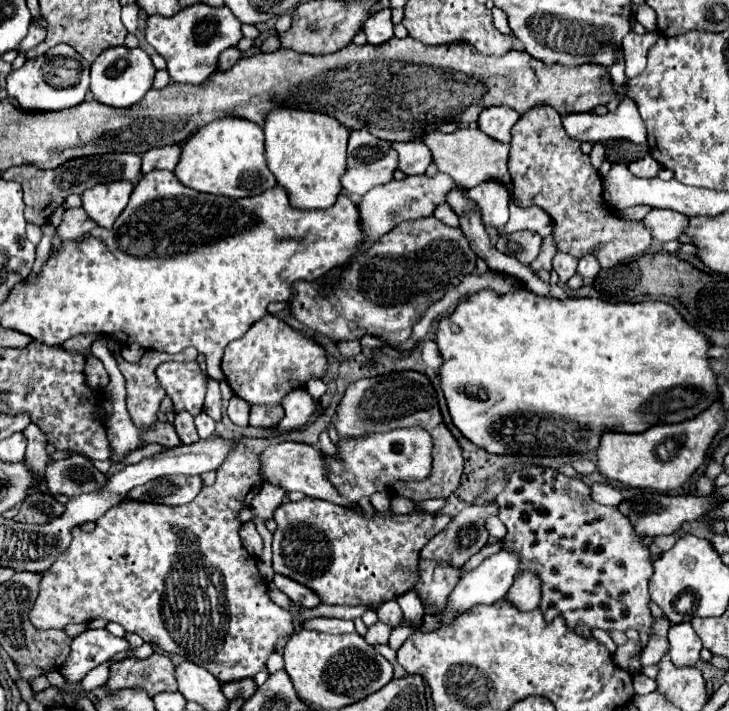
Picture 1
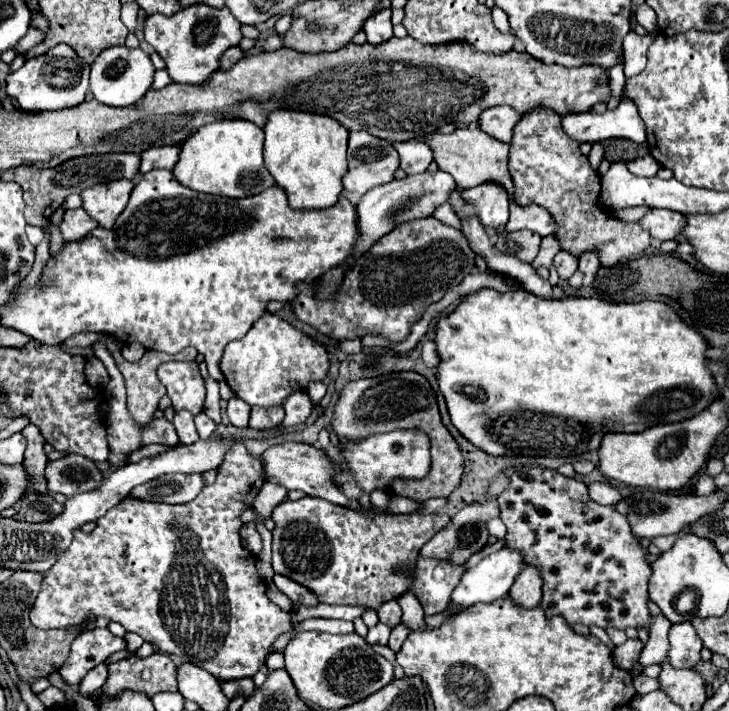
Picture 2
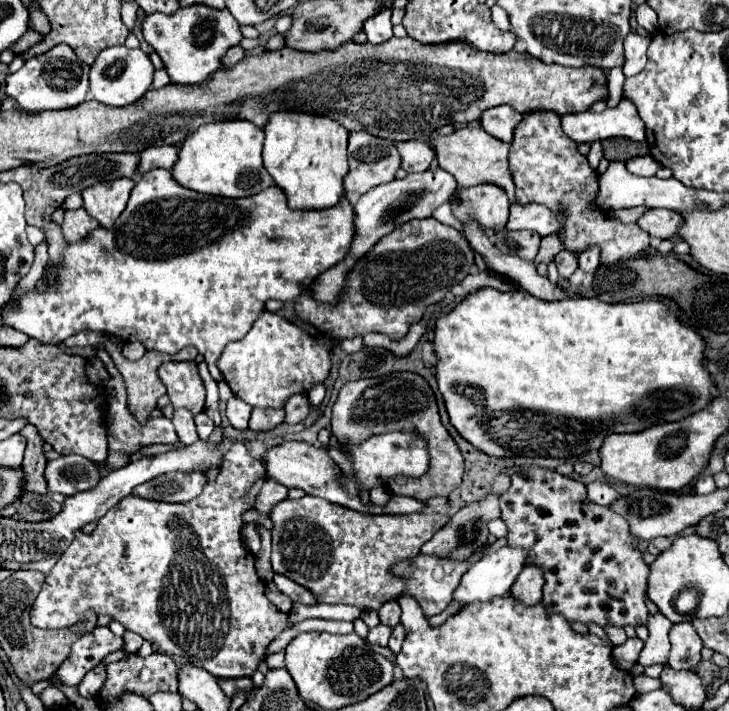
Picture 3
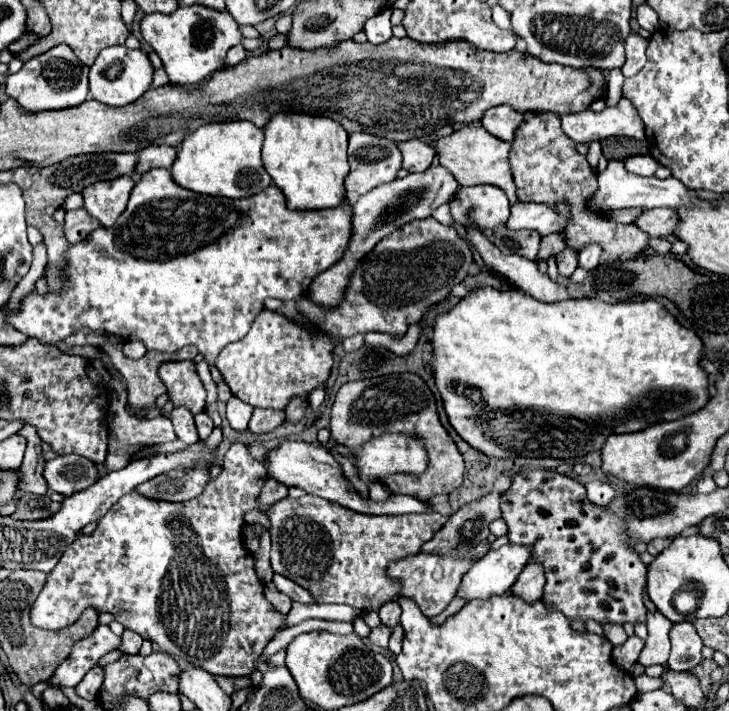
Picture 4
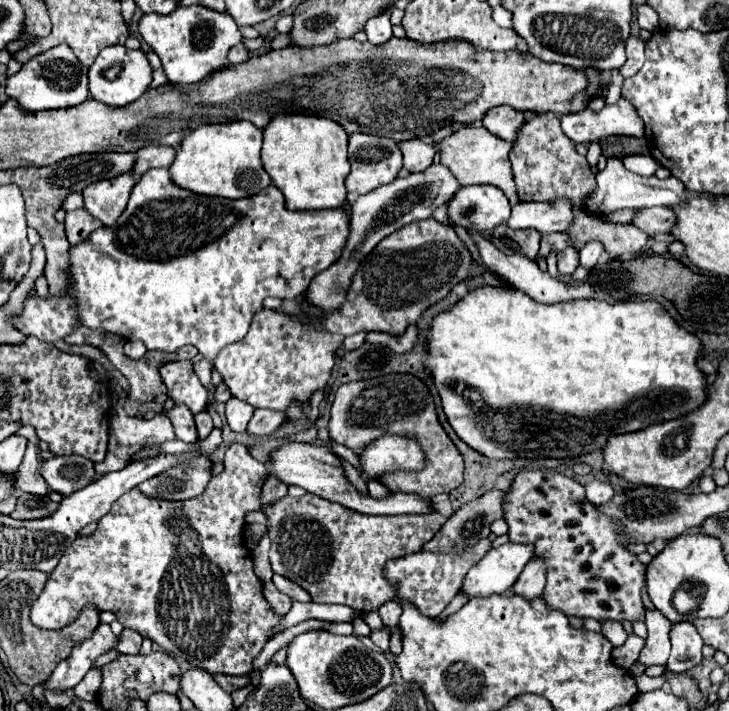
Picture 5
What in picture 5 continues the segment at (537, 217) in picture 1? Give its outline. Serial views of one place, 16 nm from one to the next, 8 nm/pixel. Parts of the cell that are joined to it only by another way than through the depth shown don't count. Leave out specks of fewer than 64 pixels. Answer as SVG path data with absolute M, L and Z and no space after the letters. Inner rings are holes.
M558 200L556 204L546 202L520 202L512 206L508 226L512 230L532 228L542 236L552 232L564 232L572 222L572 204L570 200Z

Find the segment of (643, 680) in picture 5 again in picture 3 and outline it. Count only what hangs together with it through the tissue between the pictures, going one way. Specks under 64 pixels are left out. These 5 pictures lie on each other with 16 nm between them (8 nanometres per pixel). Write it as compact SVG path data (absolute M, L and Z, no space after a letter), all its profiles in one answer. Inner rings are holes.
M640 674L640 676L634 677L634 686L636 686L638 694L646 694L646 692L658 690L660 688L660 680L658 678L648 678L646 674Z

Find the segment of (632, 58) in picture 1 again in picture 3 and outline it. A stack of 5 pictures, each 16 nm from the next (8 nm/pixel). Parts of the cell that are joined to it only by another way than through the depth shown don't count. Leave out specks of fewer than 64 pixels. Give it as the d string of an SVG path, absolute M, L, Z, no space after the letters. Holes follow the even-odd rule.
M630 32L624 38L624 76L636 76L644 70L646 64L646 50L652 42L652 36L640 36L636 32Z

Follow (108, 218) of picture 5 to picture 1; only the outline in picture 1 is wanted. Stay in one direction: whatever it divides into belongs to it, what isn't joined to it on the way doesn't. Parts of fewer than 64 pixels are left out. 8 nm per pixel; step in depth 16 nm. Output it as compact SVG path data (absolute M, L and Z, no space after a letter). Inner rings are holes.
M130 182L100 184L82 194L82 208L100 226L110 230L128 204L134 186Z

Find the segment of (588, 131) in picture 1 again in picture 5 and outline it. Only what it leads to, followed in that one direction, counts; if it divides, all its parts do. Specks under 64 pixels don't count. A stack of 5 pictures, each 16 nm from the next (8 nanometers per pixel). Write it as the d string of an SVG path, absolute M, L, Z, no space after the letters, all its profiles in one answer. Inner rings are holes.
M621 97L614 106L604 106L600 112L590 108L562 116L562 130L574 142L596 142L608 136L634 136L644 138L644 122L636 108Z

